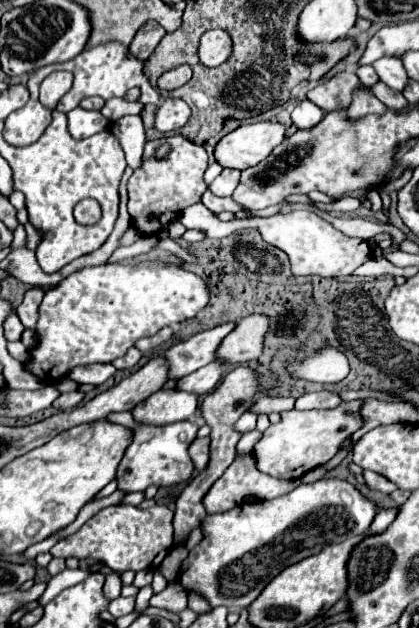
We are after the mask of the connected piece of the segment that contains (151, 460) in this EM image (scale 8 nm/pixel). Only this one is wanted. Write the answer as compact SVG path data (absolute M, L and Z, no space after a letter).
M131 411L112 413L107 420L123 425L134 432L132 445L126 449L124 459L118 465L118 475L116 475L118 489L124 489L126 493L146 491L146 487L152 483L158 483L160 487L172 487L178 483L186 483L192 477L194 463L188 457L188 445L194 441L198 433L196 423L180 421L164 427L137 425Z

